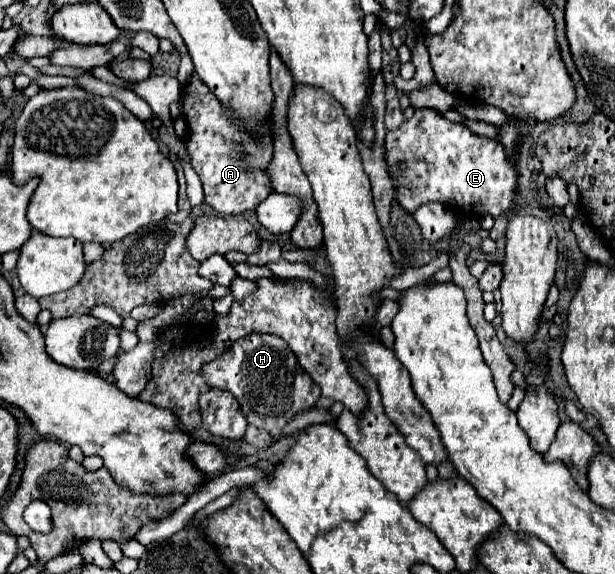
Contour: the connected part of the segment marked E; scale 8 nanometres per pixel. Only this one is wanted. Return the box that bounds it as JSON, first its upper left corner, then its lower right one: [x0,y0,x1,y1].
[385,109,519,217]

